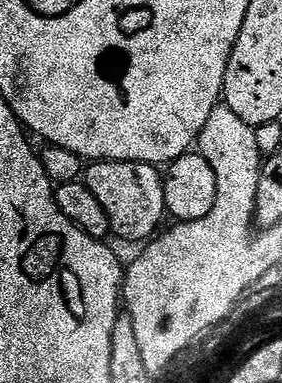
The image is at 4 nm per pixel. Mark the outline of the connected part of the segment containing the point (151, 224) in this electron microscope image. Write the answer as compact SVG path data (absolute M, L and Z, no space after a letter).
M110 159L93 161L84 168L83 181L107 212L110 232L129 243L141 245L152 240L158 234L157 226L167 219L165 180L154 164Z

